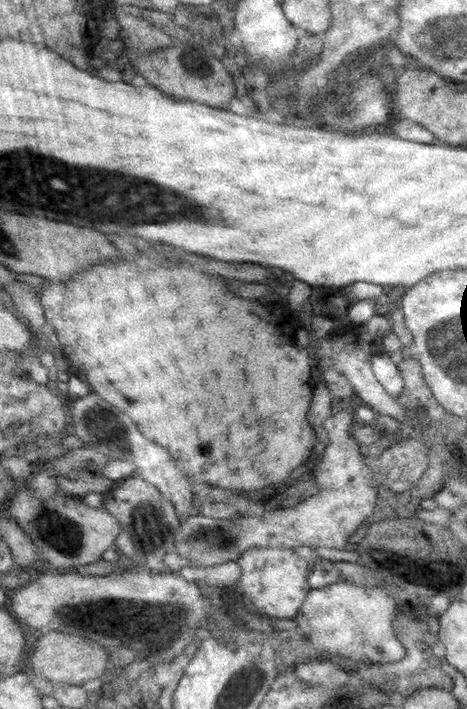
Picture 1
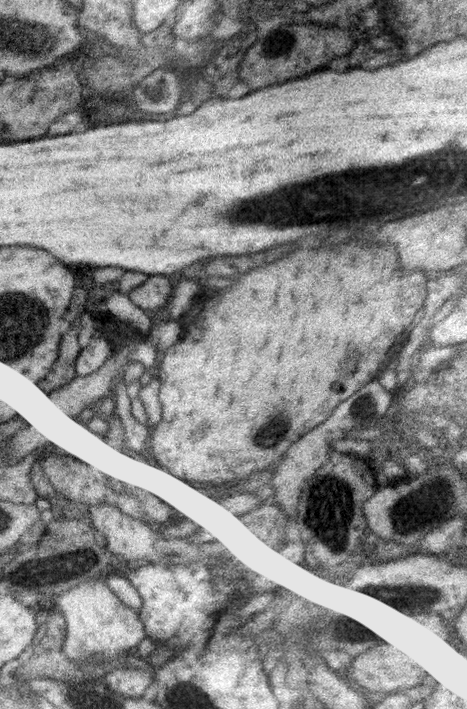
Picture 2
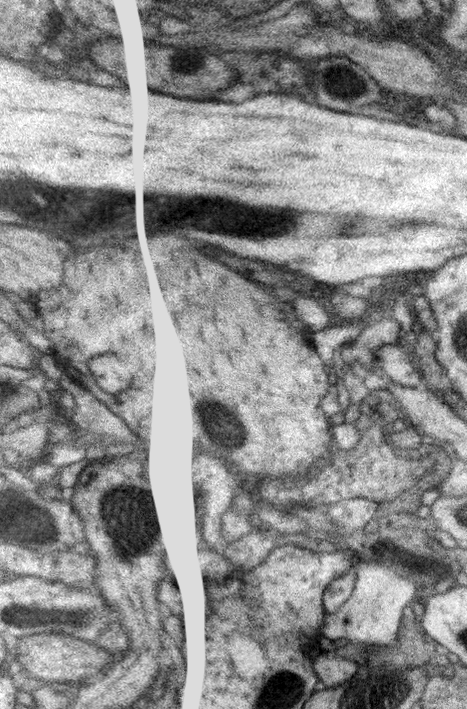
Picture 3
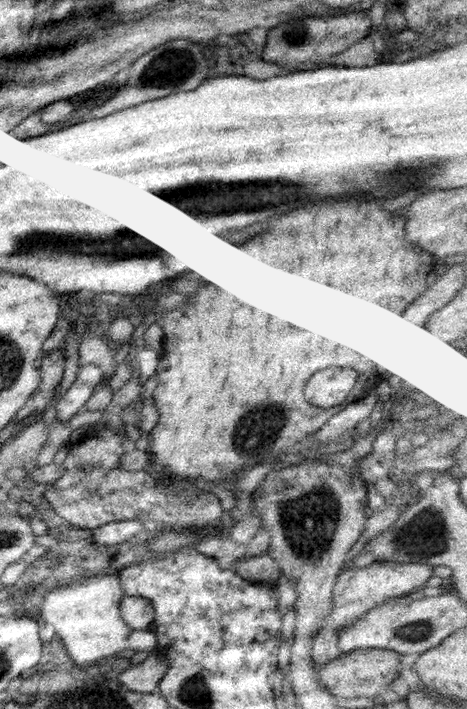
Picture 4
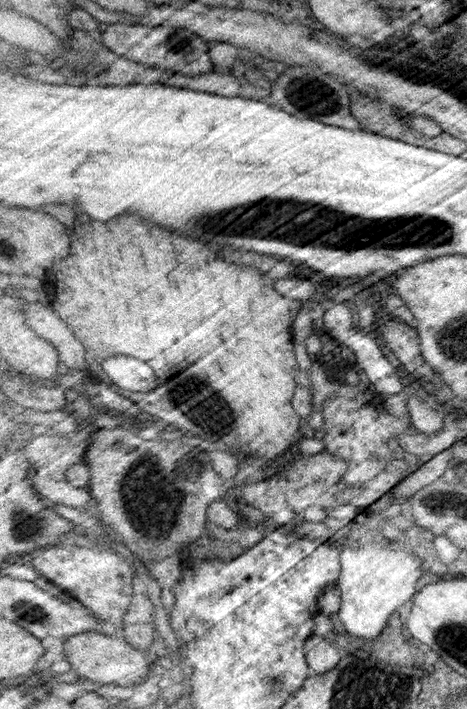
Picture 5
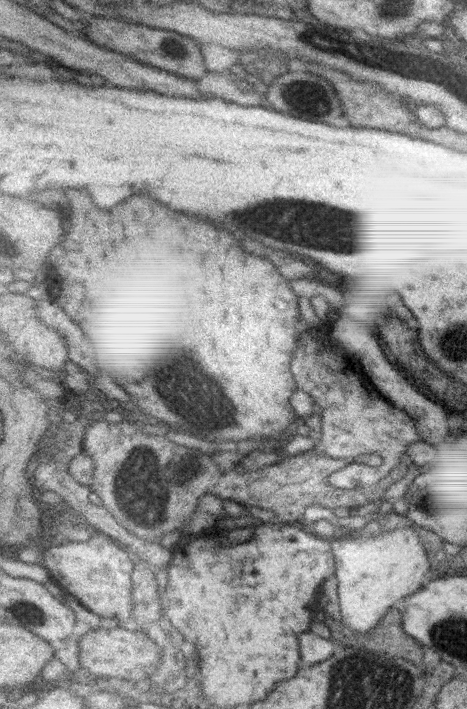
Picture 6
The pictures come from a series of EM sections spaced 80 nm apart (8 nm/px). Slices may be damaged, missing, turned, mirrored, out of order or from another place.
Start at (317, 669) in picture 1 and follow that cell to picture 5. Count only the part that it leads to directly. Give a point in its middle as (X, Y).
(321, 657)

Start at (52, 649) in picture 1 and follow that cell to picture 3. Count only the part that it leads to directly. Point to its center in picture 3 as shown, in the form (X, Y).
(49, 657)

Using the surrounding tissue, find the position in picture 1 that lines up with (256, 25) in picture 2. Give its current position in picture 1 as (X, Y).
(212, 40)

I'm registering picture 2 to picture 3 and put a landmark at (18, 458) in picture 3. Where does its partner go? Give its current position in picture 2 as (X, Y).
(431, 441)

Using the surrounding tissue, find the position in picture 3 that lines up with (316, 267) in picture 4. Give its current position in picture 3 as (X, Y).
(167, 287)

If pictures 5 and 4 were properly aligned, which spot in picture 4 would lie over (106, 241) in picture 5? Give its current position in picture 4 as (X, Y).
(369, 212)

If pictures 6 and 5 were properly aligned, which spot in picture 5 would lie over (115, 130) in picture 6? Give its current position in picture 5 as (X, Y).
(115, 133)

